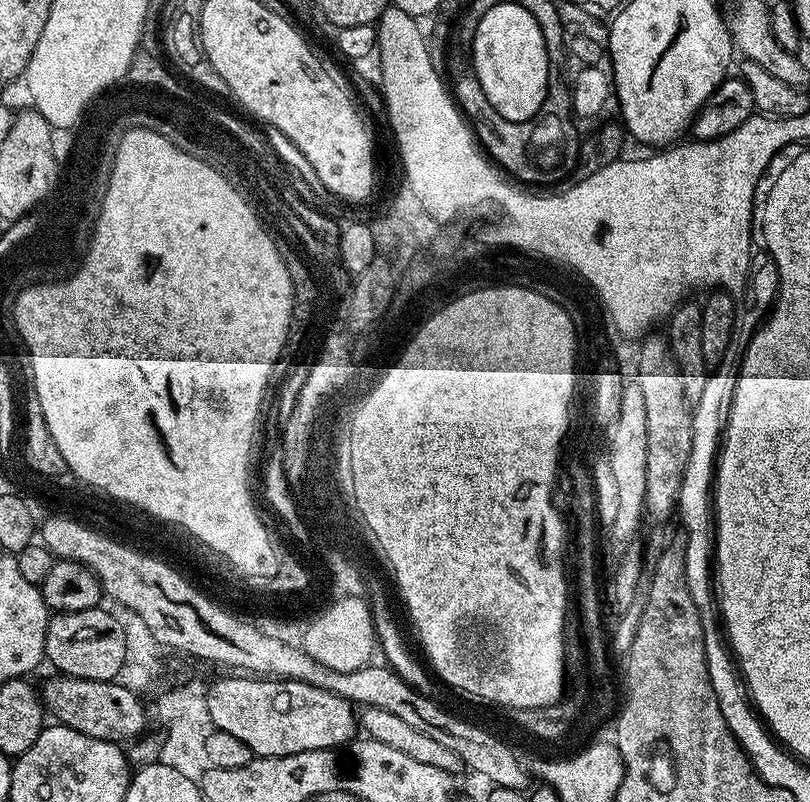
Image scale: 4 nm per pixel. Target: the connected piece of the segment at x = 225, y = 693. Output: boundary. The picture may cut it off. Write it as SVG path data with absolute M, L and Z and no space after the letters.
M228 675L232 676L224 676L207 685L211 727L218 732L234 734L234 738L242 738L257 757L340 748L357 735L357 709L351 701L336 693L304 681Z

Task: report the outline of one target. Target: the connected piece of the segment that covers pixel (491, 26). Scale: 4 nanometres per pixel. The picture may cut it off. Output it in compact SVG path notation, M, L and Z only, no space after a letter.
M503 2L487 10L478 22L470 64L478 82L482 82L482 90L486 90L486 98L490 98L490 106L494 106L504 120L526 122L543 106L548 92L550 51L550 44L544 41L543 30L530 10L511 2Z

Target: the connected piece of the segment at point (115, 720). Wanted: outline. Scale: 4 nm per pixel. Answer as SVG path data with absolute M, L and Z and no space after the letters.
M63 674L53 675L53 680L48 680L42 688L42 700L47 711L53 712L55 719L67 728L78 730L90 738L99 740L110 740L113 742L132 742L145 731L144 726L144 704L137 693L131 692L116 682L116 680L87 680L77 676L66 676Z

